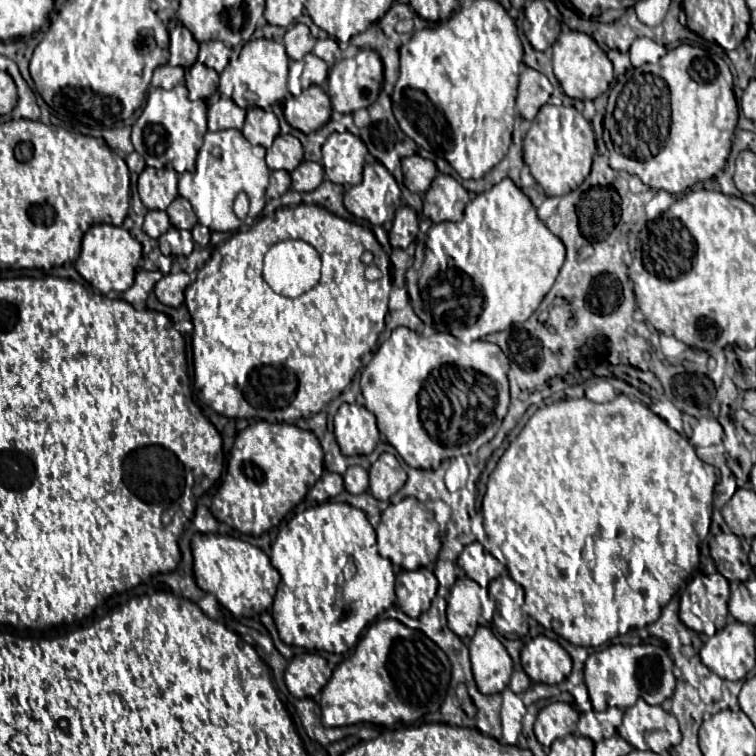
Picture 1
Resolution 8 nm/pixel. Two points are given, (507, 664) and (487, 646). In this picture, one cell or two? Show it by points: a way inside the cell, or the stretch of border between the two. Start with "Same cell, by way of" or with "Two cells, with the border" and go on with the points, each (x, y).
Same cell, by way of (502, 664)

